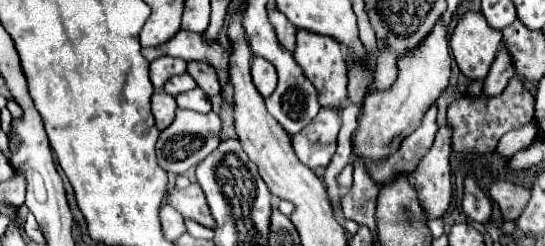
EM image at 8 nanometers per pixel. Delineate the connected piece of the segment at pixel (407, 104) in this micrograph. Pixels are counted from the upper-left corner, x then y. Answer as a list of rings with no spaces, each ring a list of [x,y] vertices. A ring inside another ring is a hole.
[[[439,21],[419,51],[411,51],[411,55],[403,55],[403,59],[399,59],[399,77],[393,87],[389,91],[375,91],[365,97],[363,115],[359,117],[359,125],[351,137],[355,157],[379,161],[393,155],[403,137],[407,137],[421,123],[423,111],[439,99],[441,91],[449,85],[451,75],[447,29],[449,27]]]

